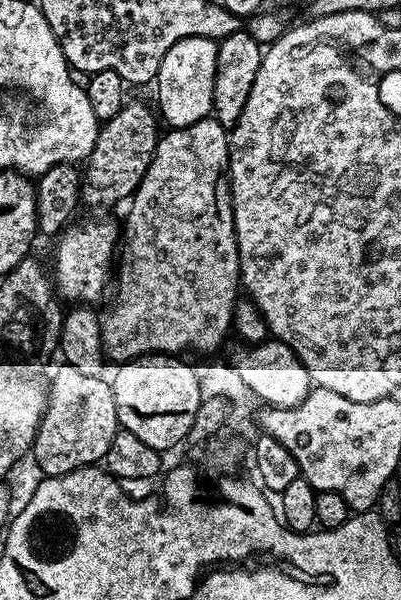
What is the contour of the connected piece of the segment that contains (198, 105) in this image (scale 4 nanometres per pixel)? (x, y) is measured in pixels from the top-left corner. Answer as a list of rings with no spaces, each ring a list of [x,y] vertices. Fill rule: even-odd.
[[[189,37],[177,41],[161,61],[157,76],[159,83],[158,114],[168,128],[188,127],[212,114],[213,81],[217,73],[218,42],[205,37]]]

